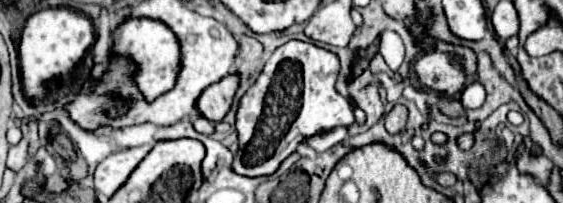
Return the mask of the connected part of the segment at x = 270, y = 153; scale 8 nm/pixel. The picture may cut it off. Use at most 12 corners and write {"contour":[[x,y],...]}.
{"contour":[[290,40],[236,114],[232,168],[268,176],[306,136],[354,122],[338,56]]}

